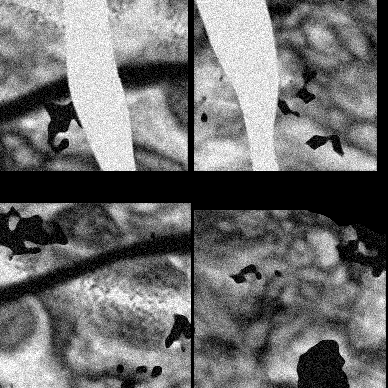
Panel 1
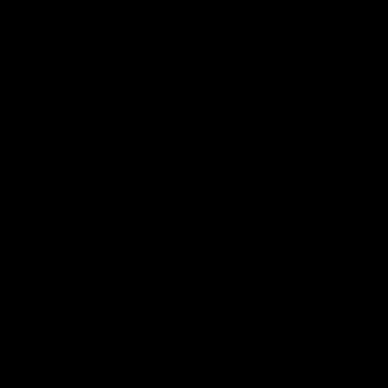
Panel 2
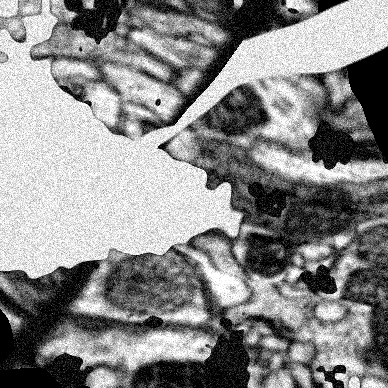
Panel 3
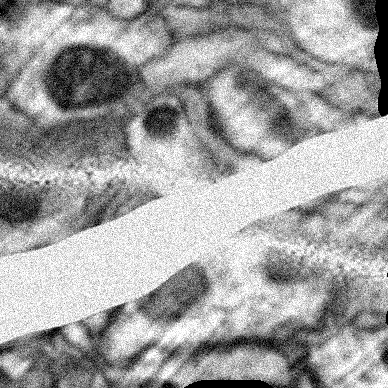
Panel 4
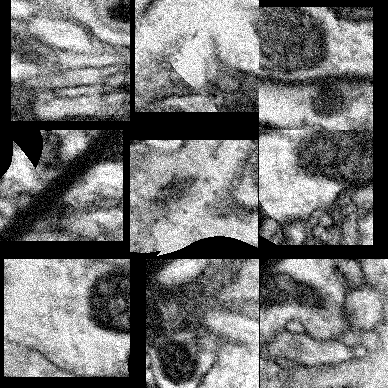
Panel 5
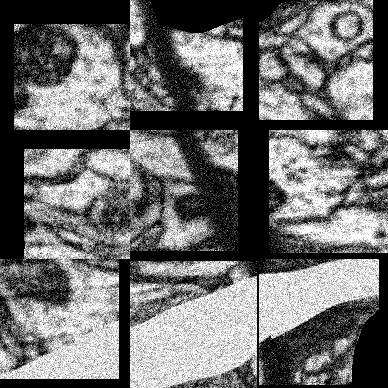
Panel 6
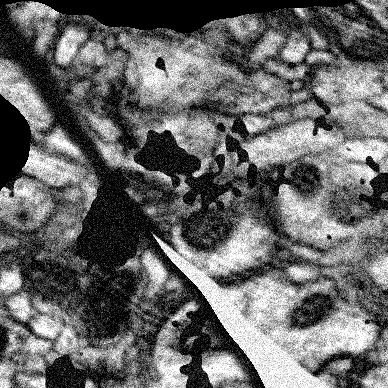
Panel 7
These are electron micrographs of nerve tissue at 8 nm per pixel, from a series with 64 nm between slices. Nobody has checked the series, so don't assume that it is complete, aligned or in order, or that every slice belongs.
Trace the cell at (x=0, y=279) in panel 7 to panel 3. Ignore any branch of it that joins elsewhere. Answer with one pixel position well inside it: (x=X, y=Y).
(x=341, y=239)

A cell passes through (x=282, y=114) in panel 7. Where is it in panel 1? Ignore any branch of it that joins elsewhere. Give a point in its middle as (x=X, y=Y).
(x=338, y=120)

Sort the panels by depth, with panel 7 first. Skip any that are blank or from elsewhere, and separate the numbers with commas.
7, 1, 4, 6, 3, 5

